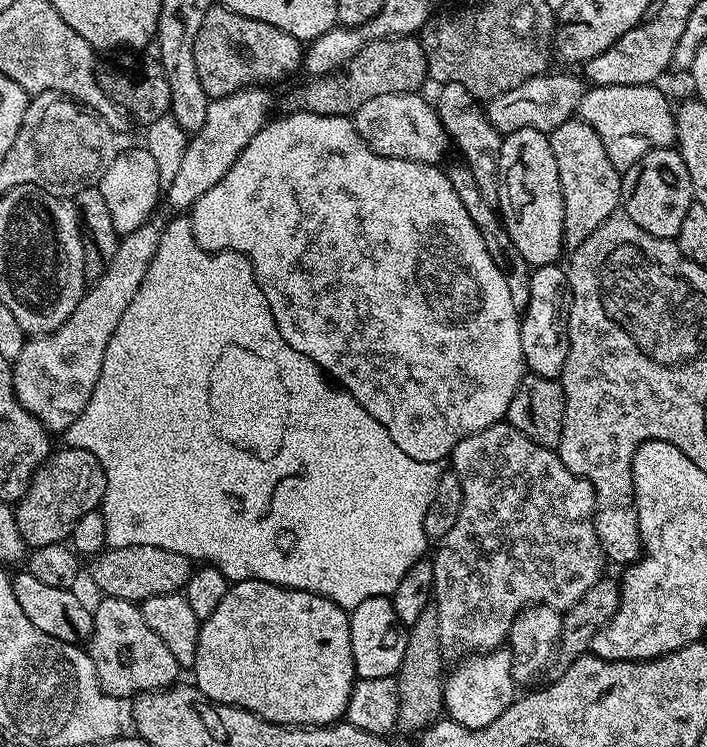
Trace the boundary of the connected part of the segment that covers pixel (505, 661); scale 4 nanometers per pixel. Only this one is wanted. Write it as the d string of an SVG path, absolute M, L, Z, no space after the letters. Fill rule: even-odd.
M501 646L492 652L465 655L461 660L464 661L453 672L451 669L444 681L444 710L447 719L471 728L490 726L490 722L501 716L514 699L509 649Z

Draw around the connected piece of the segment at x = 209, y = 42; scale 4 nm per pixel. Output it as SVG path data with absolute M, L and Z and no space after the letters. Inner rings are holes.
M213 6L206 18L202 18L198 38L194 38L194 66L198 66L198 82L202 82L202 90L217 100L243 88L273 86L296 71L299 73L305 51L301 40L278 30L278 26Z

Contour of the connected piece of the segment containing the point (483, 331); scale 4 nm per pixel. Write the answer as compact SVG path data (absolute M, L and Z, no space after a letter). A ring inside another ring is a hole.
M293 112L280 118L269 119L240 151L222 182L210 186L210 190L192 205L190 219L194 238L207 252L237 252L252 263L256 281L274 314L282 338L286 338L294 350L306 354L321 372L349 392L374 419L382 422L386 434L394 438L402 454L410 454L410 458L418 462L434 464L443 461L443 456L444 459L451 457L458 442L507 417L510 398L514 398L521 378L526 375L520 316L514 302L510 302L510 286L506 286L500 266L486 251L486 242L482 242L478 226L470 222L470 214L466 214L466 206L462 206L462 198L458 198L443 167L371 152L368 143L358 134L355 123L346 116Z

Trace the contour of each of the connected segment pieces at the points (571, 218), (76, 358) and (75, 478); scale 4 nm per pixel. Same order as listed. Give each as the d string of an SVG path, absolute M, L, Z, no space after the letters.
M573 118L562 122L558 130L548 133L550 150L554 150L554 162L558 162L558 182L564 199L564 242L575 246L586 242L606 218L617 211L622 200L622 174L610 162L602 138L584 120Z
M156 222L143 224L138 230L121 239L115 256L107 261L104 273L85 291L74 314L58 331L48 336L34 336L24 341L22 354L12 364L12 385L18 402L49 433L67 433L68 427L78 419L102 370L106 346L126 314L126 306L138 294L138 286L146 278L146 270L158 250L161 225Z
M61 447L53 451L45 463L32 476L28 491L15 505L17 526L25 541L32 548L67 541L72 534L72 525L86 514L97 511L103 505L106 494L106 474L90 454L90 450Z

